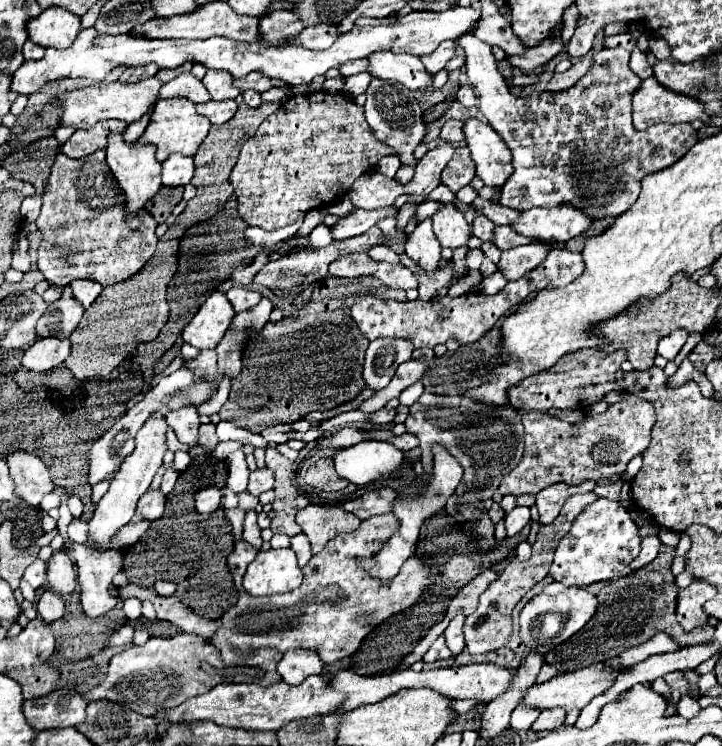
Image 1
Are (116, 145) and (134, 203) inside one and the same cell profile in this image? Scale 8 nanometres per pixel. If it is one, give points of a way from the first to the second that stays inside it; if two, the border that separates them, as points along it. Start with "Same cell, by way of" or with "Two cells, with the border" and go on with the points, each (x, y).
Same cell, by way of (133, 175)

